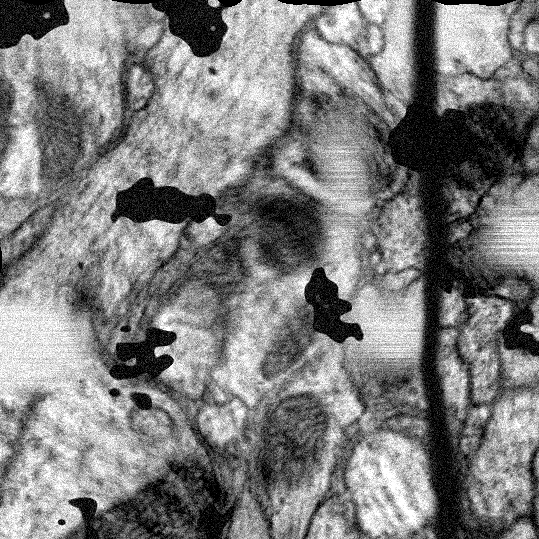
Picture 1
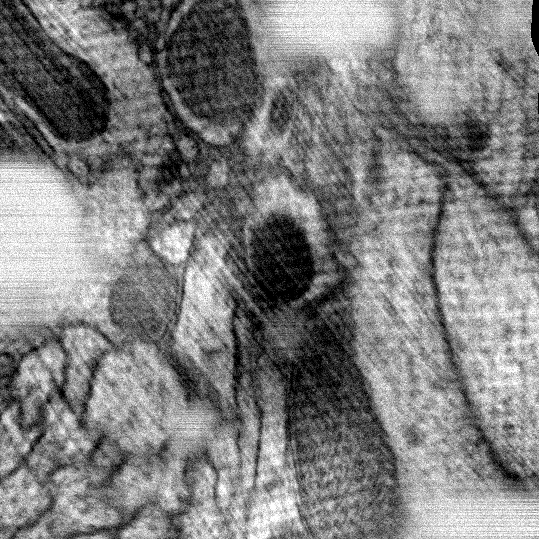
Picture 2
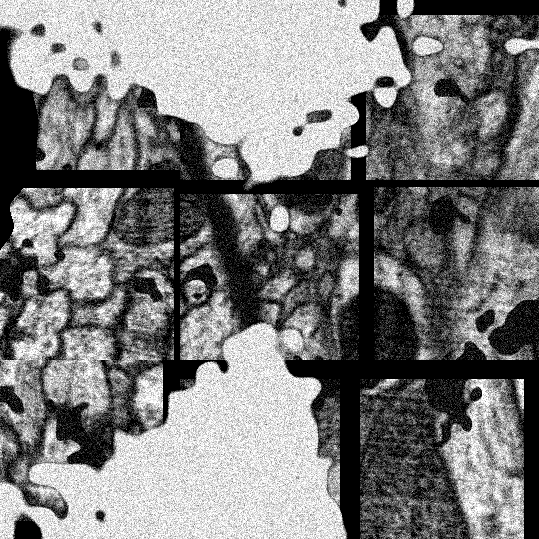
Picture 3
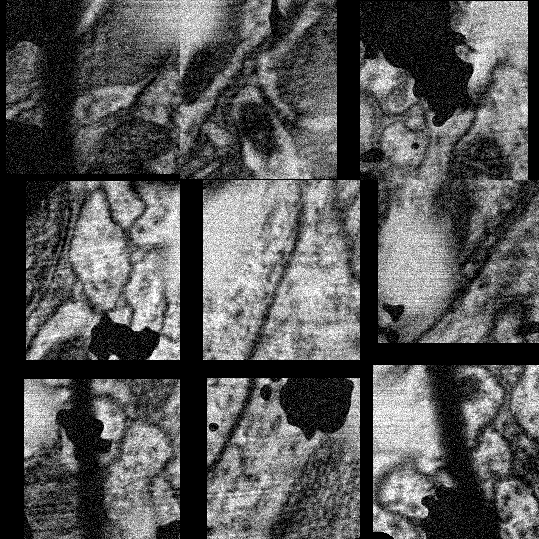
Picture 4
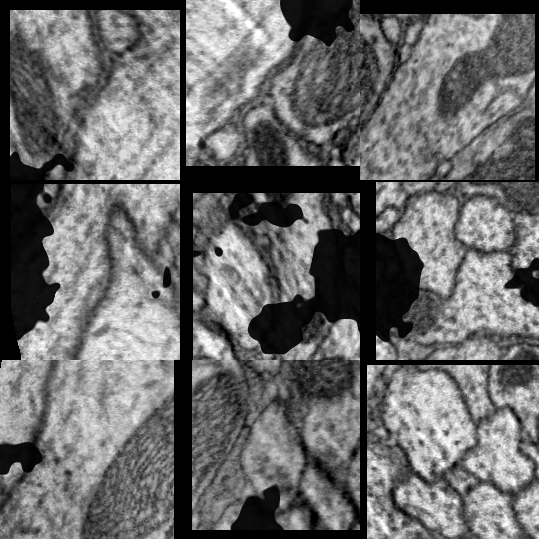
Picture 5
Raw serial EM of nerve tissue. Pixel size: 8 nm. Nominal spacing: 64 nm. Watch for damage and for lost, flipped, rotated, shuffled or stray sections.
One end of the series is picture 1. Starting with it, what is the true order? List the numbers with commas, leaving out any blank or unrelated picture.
1, 5, 4, 2, 3

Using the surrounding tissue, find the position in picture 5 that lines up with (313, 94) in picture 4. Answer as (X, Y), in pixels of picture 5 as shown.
(318, 104)

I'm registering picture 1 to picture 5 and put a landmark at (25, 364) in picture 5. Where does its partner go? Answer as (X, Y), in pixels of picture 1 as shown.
(5, 418)

